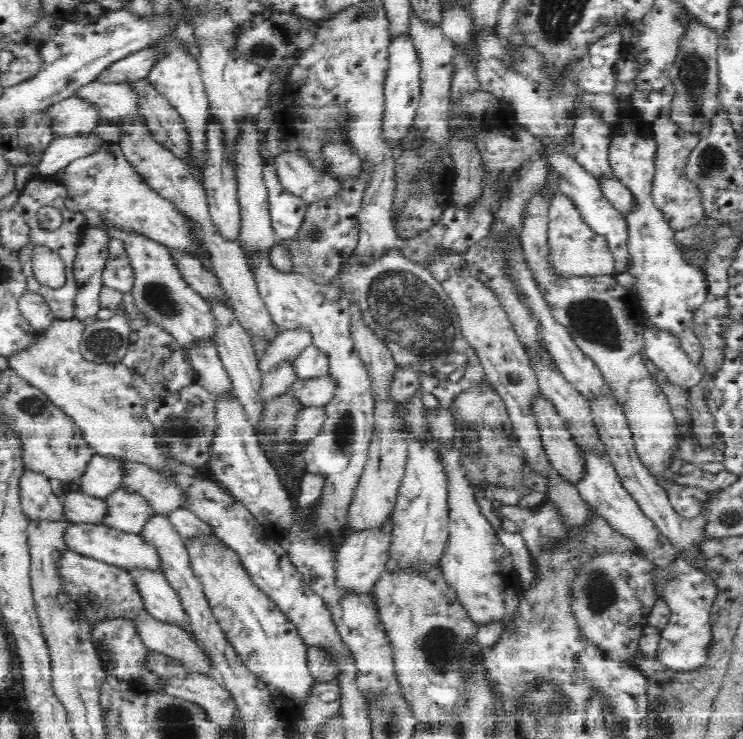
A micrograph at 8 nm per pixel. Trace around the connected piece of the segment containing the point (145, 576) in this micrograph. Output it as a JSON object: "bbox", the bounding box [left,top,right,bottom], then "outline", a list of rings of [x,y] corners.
{"bbox":[124,564,188,630],"outline":[[[136,564],[124,570],[130,575],[130,582],[134,583],[144,609],[158,620],[174,622],[185,630],[183,625],[188,625],[188,618],[176,591],[162,571]]]}

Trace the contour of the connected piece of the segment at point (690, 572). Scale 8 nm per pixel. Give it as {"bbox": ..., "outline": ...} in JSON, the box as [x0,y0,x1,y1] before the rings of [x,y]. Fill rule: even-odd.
{"bbox":[657,557,719,671],"outline":[[[679,557],[676,571],[677,582],[670,586],[664,600],[671,615],[668,624],[661,630],[657,659],[672,670],[694,671],[706,663],[710,656],[713,641],[710,617],[719,588],[706,572],[690,569]]]}

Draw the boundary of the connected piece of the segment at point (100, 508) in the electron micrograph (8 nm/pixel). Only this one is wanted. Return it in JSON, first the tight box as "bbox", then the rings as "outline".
{"bbox":[62,486,106,523],"outline":[[[63,486],[64,503],[62,504],[64,517],[69,522],[100,523],[106,511],[103,500],[84,493],[76,486]]]}

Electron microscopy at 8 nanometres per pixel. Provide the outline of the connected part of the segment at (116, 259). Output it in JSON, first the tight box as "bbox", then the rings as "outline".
{"bbox":[101,239,134,292],"outline":[[[109,239],[106,242],[106,260],[101,277],[104,285],[123,292],[133,287],[134,273],[126,249],[118,240]]]}

